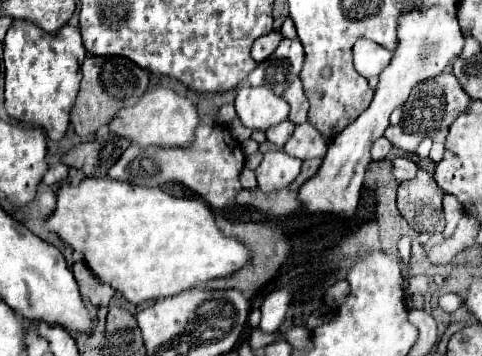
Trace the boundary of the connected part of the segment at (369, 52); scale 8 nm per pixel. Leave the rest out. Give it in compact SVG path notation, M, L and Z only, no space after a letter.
M359 40L353 46L353 58L355 58L355 70L361 72L365 78L379 76L383 68L391 62L391 52L383 46L377 46L369 40Z

